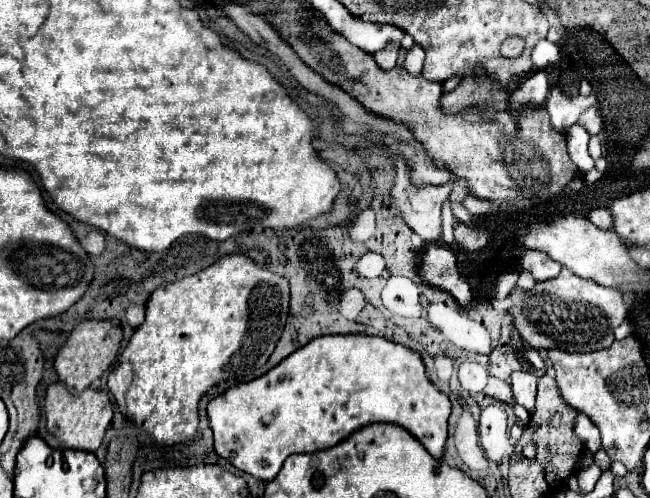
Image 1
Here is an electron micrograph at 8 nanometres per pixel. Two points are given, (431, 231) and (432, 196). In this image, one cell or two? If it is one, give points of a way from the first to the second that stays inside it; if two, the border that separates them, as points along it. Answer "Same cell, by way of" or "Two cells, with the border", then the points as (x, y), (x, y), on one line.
Same cell, by way of (427, 214)

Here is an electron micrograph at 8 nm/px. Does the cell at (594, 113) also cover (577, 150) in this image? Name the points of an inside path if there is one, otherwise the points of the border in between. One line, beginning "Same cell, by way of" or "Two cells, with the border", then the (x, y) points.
Two cells, with the border (578, 121), (588, 129), (588, 132), (590, 133), (591, 137)

